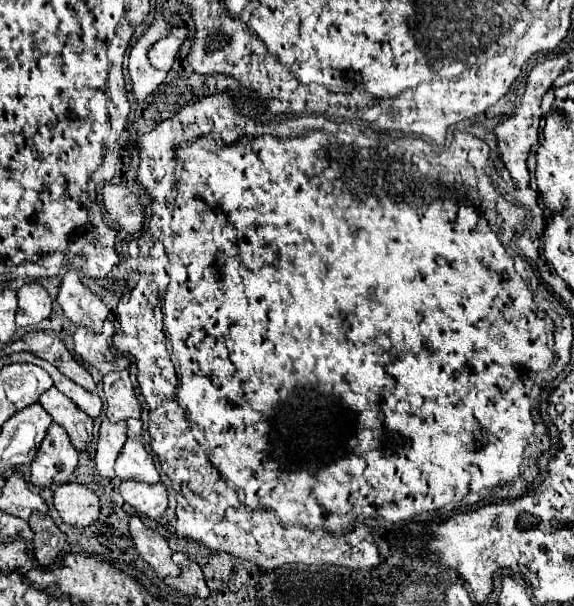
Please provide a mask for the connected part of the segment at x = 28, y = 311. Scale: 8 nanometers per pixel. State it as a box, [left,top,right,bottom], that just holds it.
[17,282,51,326]

